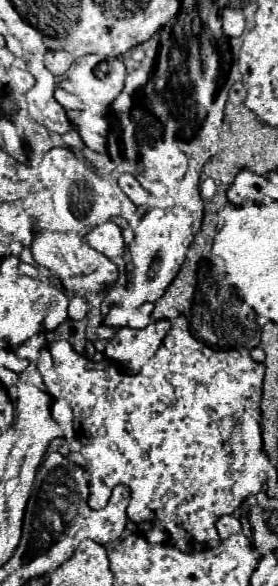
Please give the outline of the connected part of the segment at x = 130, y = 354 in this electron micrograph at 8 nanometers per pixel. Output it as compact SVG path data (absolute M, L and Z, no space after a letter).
M151 321L143 329L121 327L105 347L105 357L115 361L125 373L139 373L145 363L155 355L163 335L169 329L169 321Z

